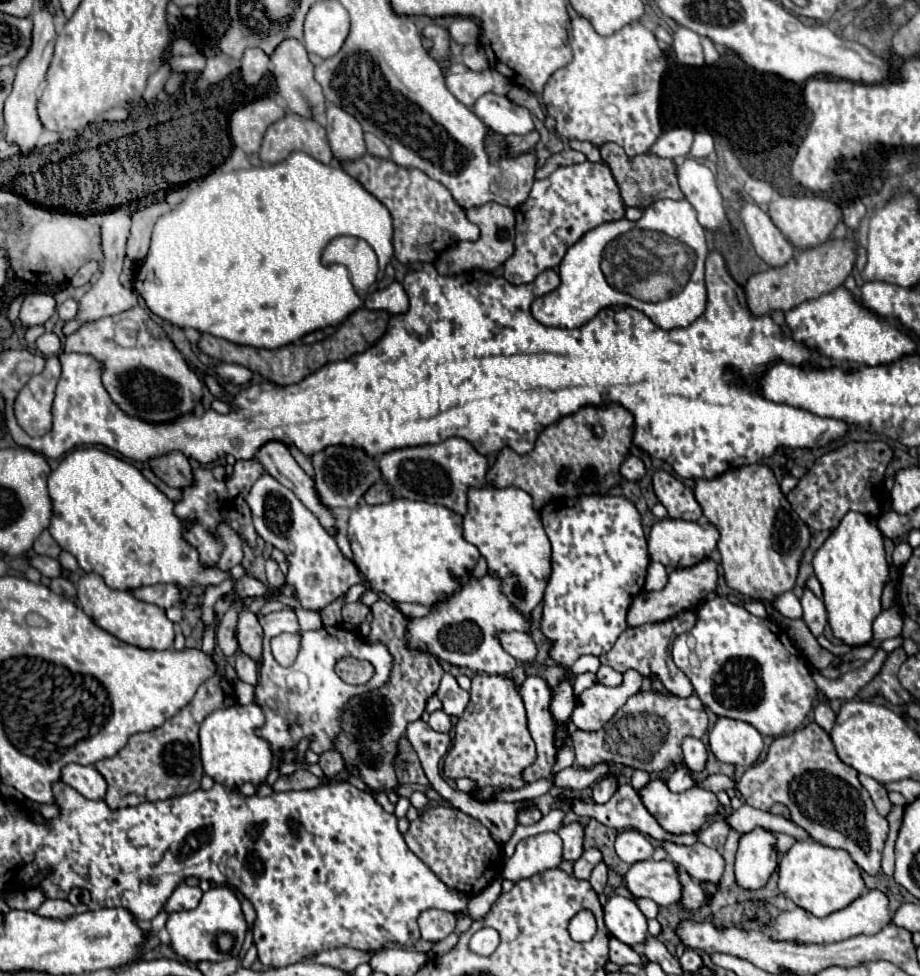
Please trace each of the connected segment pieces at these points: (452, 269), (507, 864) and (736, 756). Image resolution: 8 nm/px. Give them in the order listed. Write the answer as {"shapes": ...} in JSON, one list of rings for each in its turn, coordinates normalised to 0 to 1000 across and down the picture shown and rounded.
{"shapes":[[[[530,208],[530,210],[522,210],[517,214],[509,214],[507,220],[513,228],[517,228],[522,233],[522,245],[515,249],[498,249],[496,253],[489,253],[483,259],[478,259],[476,265],[472,267],[472,274],[476,276],[478,282],[498,282],[498,280],[511,278],[511,276],[537,278],[537,276],[546,274],[548,267],[552,263],[557,263],[557,259],[559,259],[559,251],[557,251],[557,247],[559,247],[559,216],[554,212]]],[[[585,853],[572,858],[561,866],[561,872],[554,880],[548,882],[546,899],[554,903],[565,903],[589,894],[593,890],[607,888],[611,882],[611,862],[607,853]]],[[[783,735],[772,749],[772,767],[787,782],[815,786],[828,765],[828,753],[809,739]]]]}

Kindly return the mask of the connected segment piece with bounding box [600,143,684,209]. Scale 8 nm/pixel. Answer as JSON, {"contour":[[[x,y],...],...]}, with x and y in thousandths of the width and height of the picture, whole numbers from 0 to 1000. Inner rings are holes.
{"contour":[[[657,147],[652,151],[652,159],[661,167],[661,171],[674,192],[674,200],[676,200],[680,212],[702,214],[713,204],[733,204],[733,206],[743,204],[743,200],[739,198],[737,181],[735,181],[735,167],[730,163],[720,163],[713,159],[683,161],[678,157],[678,153],[674,153],[674,149],[670,149],[670,147]]]}

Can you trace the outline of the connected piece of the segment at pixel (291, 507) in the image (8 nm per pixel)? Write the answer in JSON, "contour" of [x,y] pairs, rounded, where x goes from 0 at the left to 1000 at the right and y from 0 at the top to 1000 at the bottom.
{"contour":[[[291,483],[276,493],[274,501],[270,503],[267,515],[274,524],[278,546],[289,556],[311,567],[315,577],[311,595],[322,601],[324,616],[330,624],[350,624],[374,610],[383,599],[393,595],[387,579],[383,579],[383,575],[372,569],[363,550],[348,538],[348,534],[326,515],[326,511],[313,499],[304,497],[304,493],[300,493],[298,489],[291,489]]]}

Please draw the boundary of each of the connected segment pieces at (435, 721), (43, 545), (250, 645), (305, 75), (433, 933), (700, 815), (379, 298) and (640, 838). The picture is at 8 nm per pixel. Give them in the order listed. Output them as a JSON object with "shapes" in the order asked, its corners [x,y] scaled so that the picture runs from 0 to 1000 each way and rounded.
{"shapes":[[[[472,728],[472,731],[467,731],[465,743],[467,743],[472,749],[476,749],[476,751],[489,751],[489,747],[491,747],[489,735],[487,735],[483,728]]],[[[48,542],[43,546],[43,550],[37,556],[37,565],[41,569],[52,569],[52,571],[63,571],[65,569],[65,558],[61,558],[61,554],[57,554],[57,548],[52,542]]],[[[263,624],[261,634],[259,634],[259,644],[257,644],[259,661],[265,671],[270,671],[274,677],[283,679],[285,677],[285,642],[278,634],[276,628],[270,624]]],[[[313,40],[304,44],[304,48],[296,54],[293,60],[298,65],[298,81],[302,87],[302,95],[313,106],[313,114],[333,122],[343,122],[346,118],[352,118],[354,101],[352,101],[348,85],[341,81],[341,67],[335,60],[333,48],[322,40]]],[[[463,931],[461,935],[457,935],[454,940],[454,948],[457,948],[457,956],[459,962],[476,966],[480,962],[485,962],[491,954],[493,954],[493,942],[480,942],[478,944],[478,931]]],[[[707,800],[698,810],[696,819],[707,831],[707,835],[728,853],[757,853],[770,835],[780,831],[778,815],[770,808],[748,808],[743,813],[730,813],[722,800]]],[[[426,290],[424,294],[398,302],[396,313],[404,319],[420,319],[422,323],[437,323],[443,319],[443,302],[435,290]]],[[[678,851],[670,858],[670,874],[680,884],[693,884],[709,880],[711,868],[696,851]]]]}

